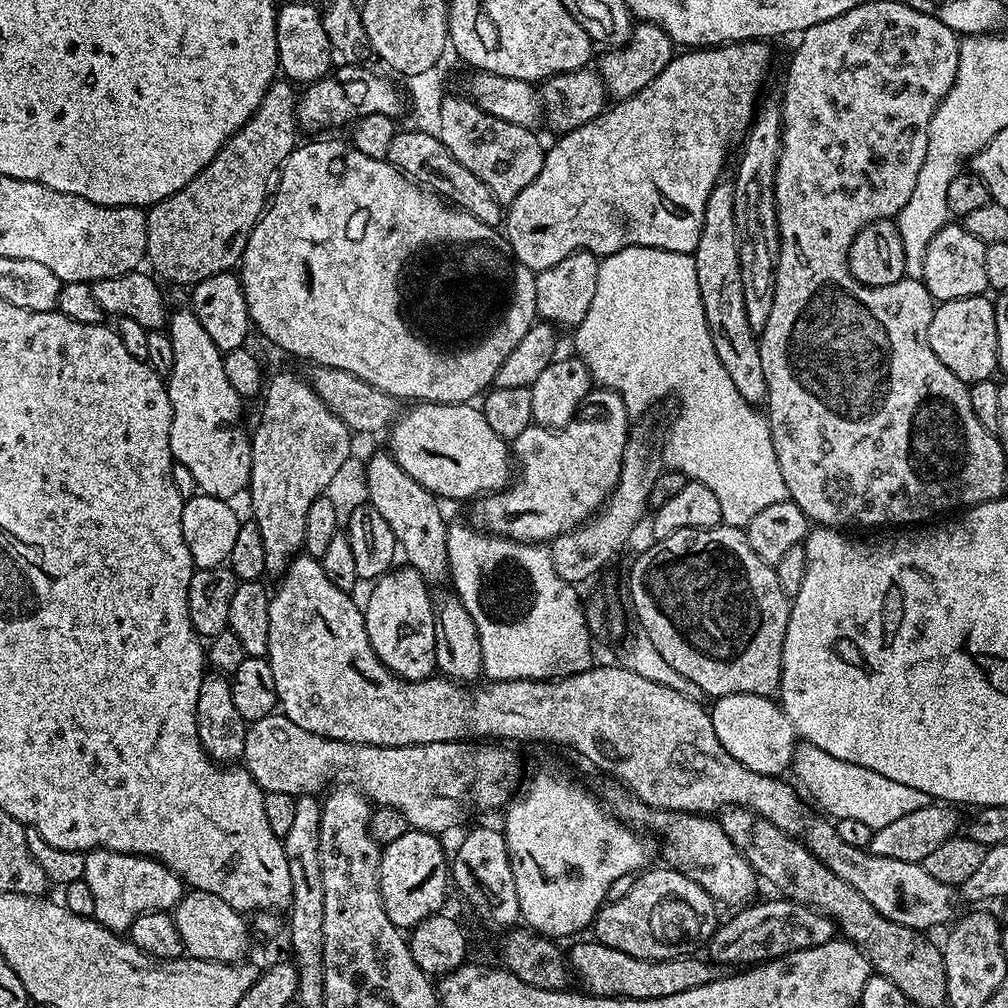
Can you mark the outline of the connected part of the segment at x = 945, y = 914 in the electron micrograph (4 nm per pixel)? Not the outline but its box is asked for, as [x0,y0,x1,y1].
[806,818,957,930]

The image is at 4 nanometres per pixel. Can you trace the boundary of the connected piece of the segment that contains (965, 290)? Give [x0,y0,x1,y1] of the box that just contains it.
[922,223,989,301]

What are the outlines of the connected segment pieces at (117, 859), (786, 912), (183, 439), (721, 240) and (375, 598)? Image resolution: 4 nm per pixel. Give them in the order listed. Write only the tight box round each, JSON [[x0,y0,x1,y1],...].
[[84,848,186,933],[706,898,838,966],[166,310,252,501],[694,182,765,402],[362,566,436,680]]

